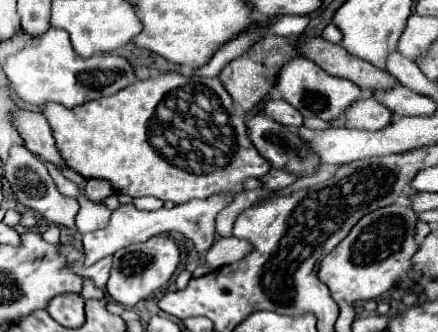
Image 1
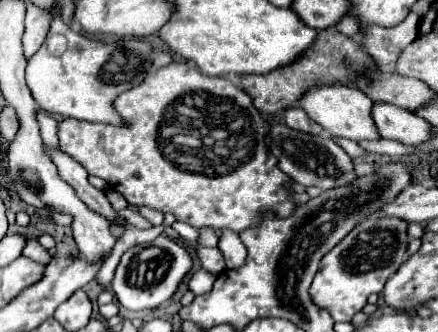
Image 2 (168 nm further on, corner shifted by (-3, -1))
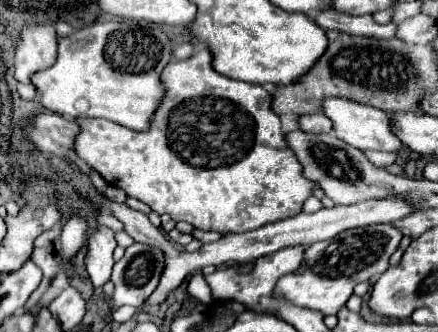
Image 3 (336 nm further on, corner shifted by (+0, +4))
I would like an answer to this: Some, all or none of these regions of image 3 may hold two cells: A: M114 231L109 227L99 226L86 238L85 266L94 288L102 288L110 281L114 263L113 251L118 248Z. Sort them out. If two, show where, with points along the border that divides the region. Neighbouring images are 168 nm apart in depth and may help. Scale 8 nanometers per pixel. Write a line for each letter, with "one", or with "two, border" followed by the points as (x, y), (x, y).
A: one

